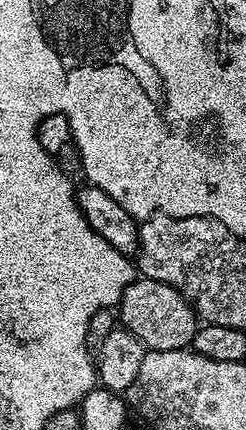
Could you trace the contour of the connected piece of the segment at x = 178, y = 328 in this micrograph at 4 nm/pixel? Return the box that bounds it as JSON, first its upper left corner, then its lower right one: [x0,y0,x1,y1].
[119,276,199,351]

